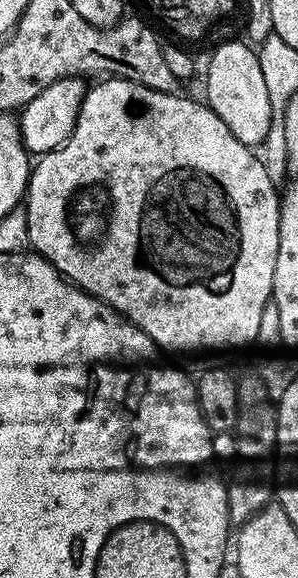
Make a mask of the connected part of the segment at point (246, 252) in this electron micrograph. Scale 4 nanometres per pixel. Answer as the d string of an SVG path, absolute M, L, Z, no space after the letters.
M106 77L98 86L90 85L79 108L77 123L71 136L50 154L36 159L29 175L29 189L25 191L23 209L27 216L29 246L46 258L64 278L83 292L117 310L131 324L135 324L162 351L165 350L229 350L232 346L256 343L259 319L263 308L271 305L275 260L279 256L279 216L281 200L275 179L260 157L252 149L235 140L235 135L204 101L192 102L180 93L155 92L127 78Z

